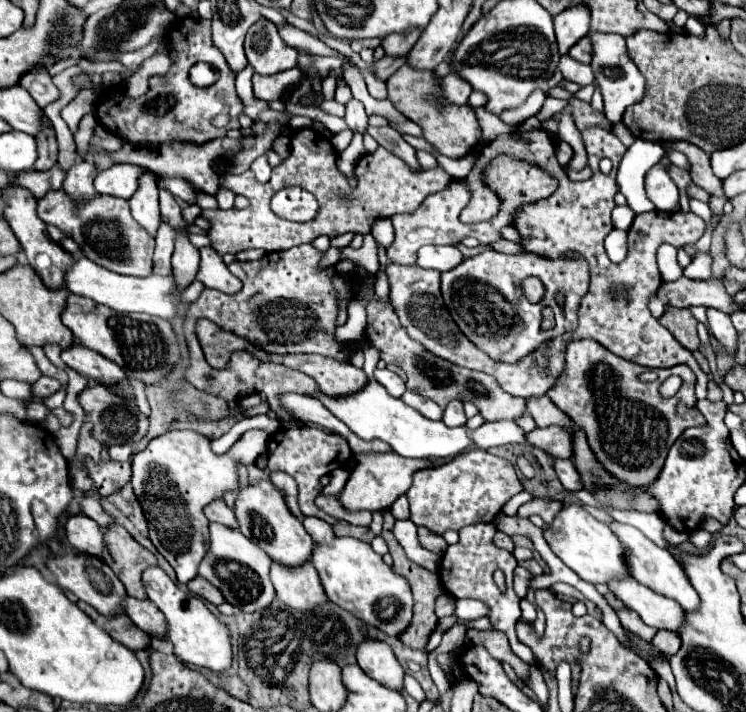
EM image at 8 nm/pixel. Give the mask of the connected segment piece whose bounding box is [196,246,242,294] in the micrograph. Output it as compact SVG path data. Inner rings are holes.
M210 246L200 248L200 270L196 280L200 280L206 288L216 288L226 294L236 294L242 290L242 282L230 274L228 266L222 262L222 256Z

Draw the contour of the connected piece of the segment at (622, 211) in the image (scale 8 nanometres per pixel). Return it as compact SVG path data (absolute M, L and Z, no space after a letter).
M628 206L614 208L614 212L612 212L612 222L614 222L616 228L620 228L620 230L628 230L630 224L632 224L632 220L634 220L634 216L636 216L636 214L634 214Z

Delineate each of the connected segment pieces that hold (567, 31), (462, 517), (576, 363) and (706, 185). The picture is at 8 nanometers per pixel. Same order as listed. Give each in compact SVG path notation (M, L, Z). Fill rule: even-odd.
M582 4L566 8L564 12L554 16L554 30L560 54L566 54L572 48L572 44L584 38L590 30L590 10Z
M472 450L444 462L442 466L418 470L406 496L410 520L416 526L426 526L436 534L444 534L446 530L460 530L468 524L492 522L502 506L520 490L522 484L510 462L484 450Z
M576 340L566 348L566 372L562 380L548 392L550 400L586 430L590 446L598 460L606 464L606 470L614 472L614 476L626 480L630 486L646 486L650 478L658 476L674 440L686 428L706 424L696 408L696 376L688 364L666 370L658 368L658 380L648 384L638 382L636 376L640 372L646 372L646 368L614 356L598 342ZM672 374L682 378L682 388L672 398L662 398L658 386Z
M670 142L670 146L674 150L678 150L678 152L684 152L688 156L688 160L692 164L690 176L692 176L694 184L704 188L710 196L726 198L724 188L722 188L722 180L712 172L710 156L702 148L698 148L696 144L690 144L690 142Z

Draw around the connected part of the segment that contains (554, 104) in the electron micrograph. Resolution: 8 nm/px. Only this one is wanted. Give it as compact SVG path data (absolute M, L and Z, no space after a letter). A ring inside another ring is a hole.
M546 98L546 102L544 102L544 106L542 106L542 110L538 112L538 120L546 120L546 118L550 118L552 114L556 114L556 112L560 112L564 106L566 106L568 102L566 100L556 100L556 98Z

